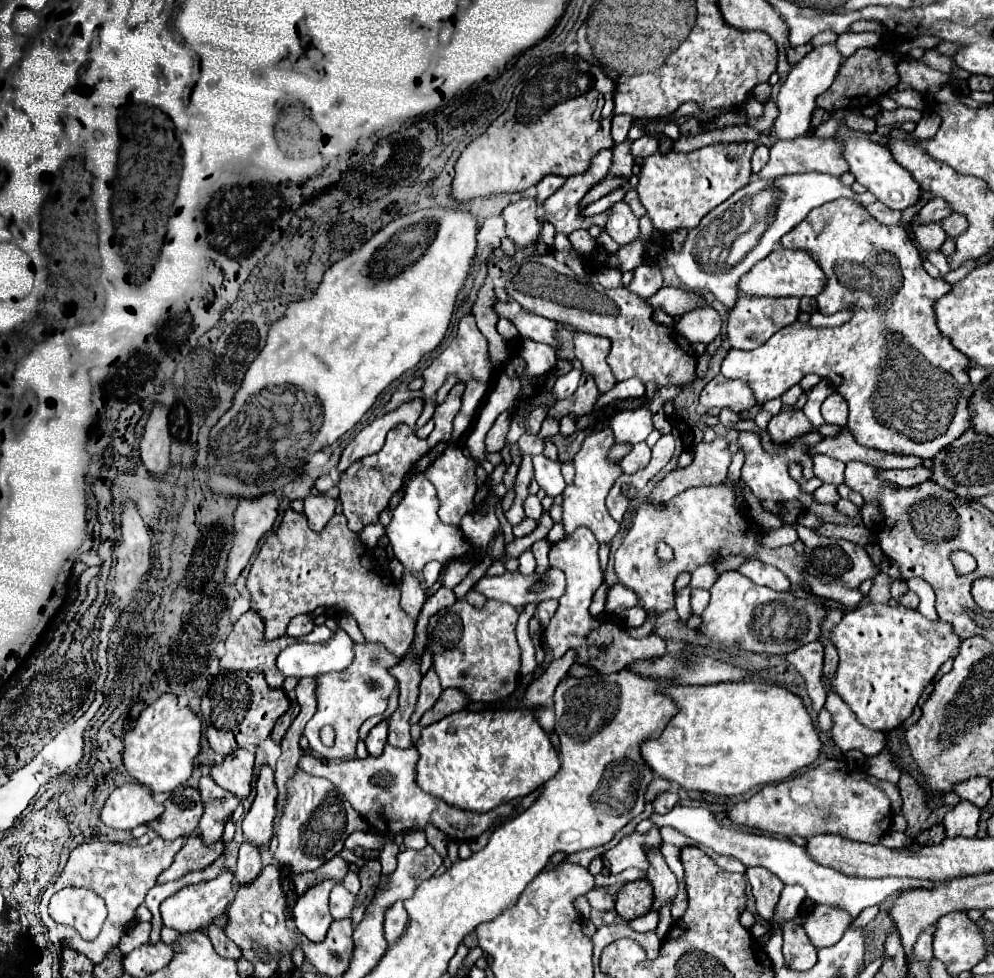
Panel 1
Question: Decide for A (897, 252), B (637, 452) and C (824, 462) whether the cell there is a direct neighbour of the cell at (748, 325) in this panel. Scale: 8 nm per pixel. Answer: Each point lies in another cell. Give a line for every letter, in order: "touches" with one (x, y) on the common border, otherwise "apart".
A: touches (765, 341)
B: apart
C: apart

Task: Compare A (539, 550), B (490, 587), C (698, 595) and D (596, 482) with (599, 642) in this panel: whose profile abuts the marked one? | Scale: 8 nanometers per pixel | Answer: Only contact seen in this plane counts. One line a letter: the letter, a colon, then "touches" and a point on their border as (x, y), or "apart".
A: touches (548, 556)
B: touches (564, 579)
C: apart
D: touches (589, 530)

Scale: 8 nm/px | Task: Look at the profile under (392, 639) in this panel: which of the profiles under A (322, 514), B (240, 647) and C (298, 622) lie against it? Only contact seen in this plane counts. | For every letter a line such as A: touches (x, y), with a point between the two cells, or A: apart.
A: touches (311, 528)
B: touches (264, 626)
C: touches (292, 618)

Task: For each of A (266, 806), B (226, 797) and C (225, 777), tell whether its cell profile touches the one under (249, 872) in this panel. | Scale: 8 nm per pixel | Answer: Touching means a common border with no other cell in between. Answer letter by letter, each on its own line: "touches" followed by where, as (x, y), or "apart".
A: touches (252, 845)
B: apart
C: apart

